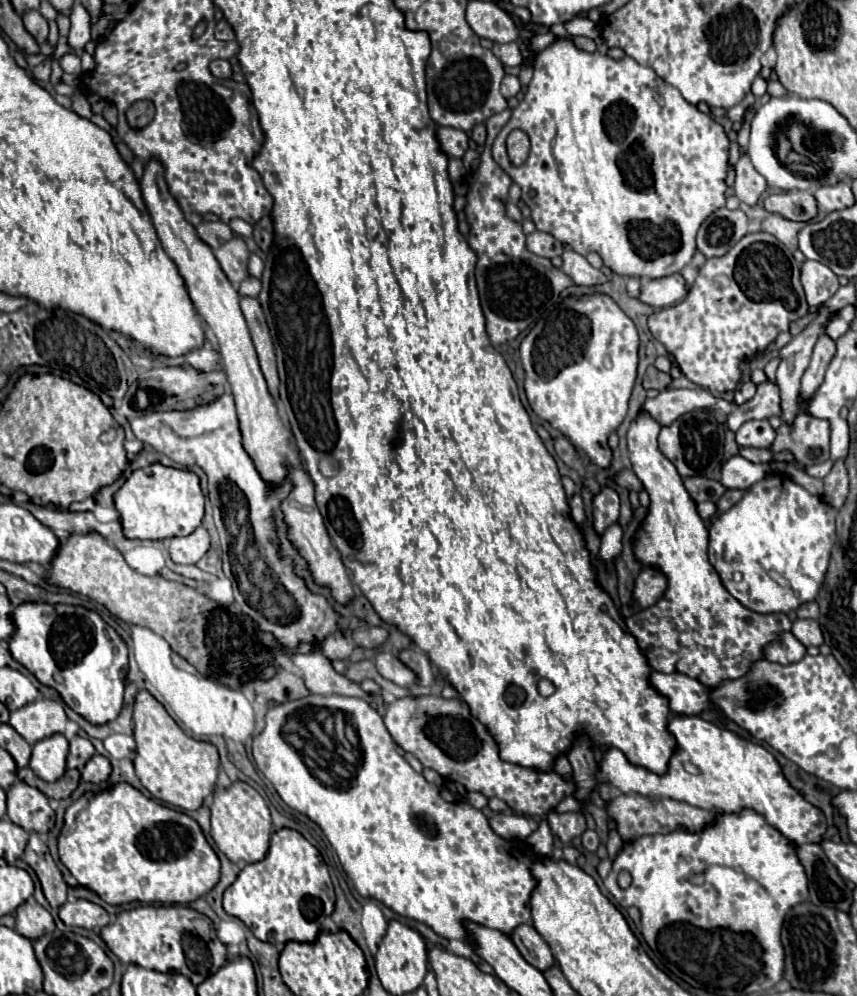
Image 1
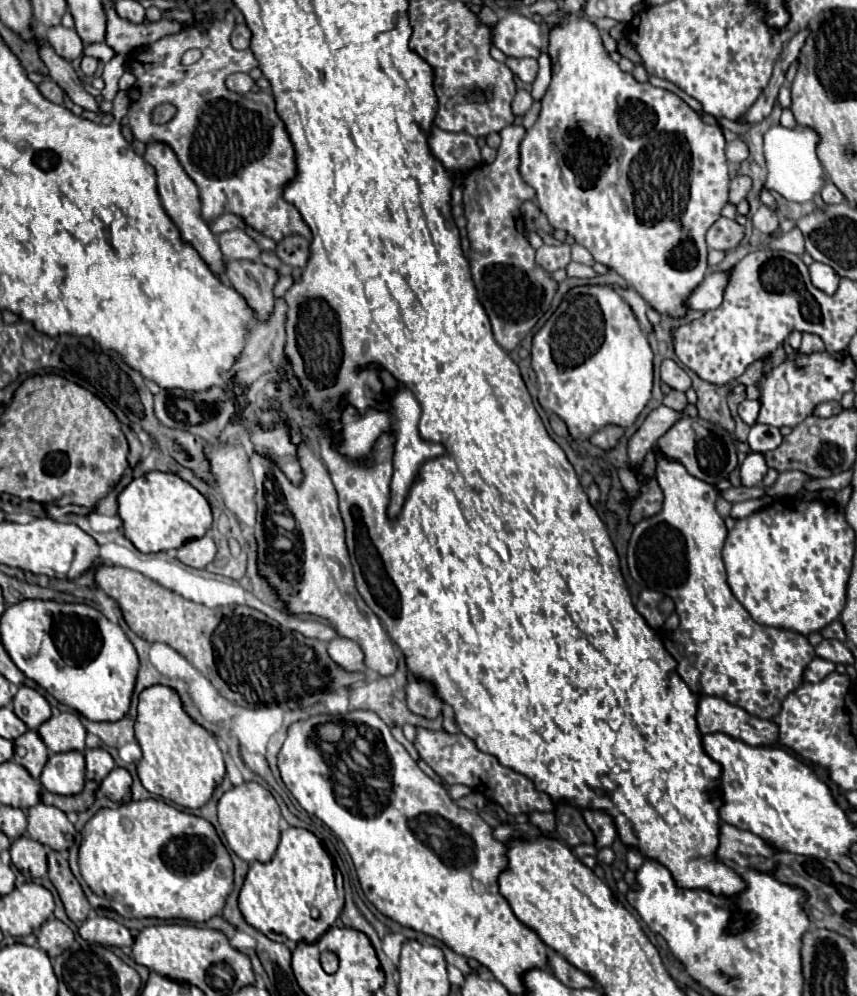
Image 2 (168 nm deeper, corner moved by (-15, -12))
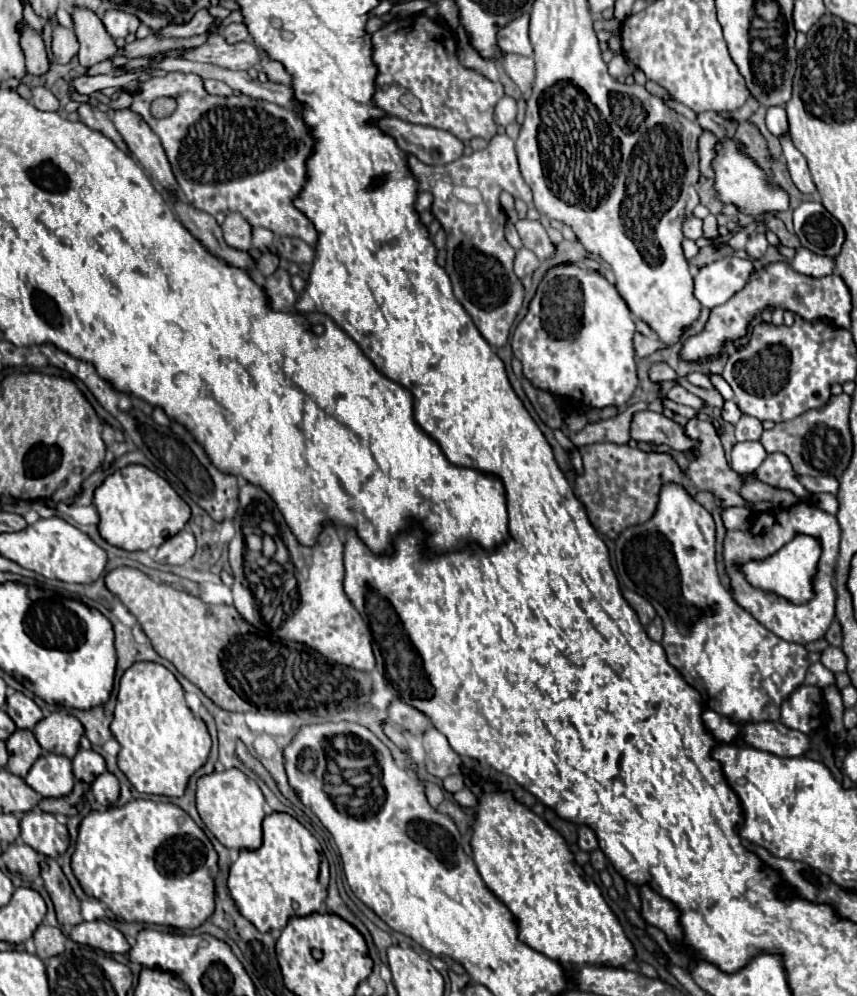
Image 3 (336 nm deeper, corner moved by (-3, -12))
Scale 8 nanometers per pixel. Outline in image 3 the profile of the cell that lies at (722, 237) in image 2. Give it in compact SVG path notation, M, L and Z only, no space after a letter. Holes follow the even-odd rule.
M691 218L683 224L683 234L685 238L691 238L691 240L699 240L703 236L703 220L699 218Z

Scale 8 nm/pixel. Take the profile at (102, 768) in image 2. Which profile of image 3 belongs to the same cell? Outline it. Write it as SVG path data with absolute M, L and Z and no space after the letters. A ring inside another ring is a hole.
M79 750L73 758L74 777L87 782L87 784L91 784L95 780L95 776L103 774L105 770L107 770L105 760L95 750Z

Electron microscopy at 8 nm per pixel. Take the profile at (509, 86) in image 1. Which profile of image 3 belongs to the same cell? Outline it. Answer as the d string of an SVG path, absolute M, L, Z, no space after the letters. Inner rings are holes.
M503 96L497 102L497 106L495 106L495 122L507 126L507 124L515 122L515 116L517 116L517 102L515 102L515 98Z

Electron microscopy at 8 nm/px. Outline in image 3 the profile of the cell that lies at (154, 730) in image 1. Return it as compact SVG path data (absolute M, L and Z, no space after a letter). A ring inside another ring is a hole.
M137 662L121 682L111 732L121 744L117 756L121 772L137 792L181 798L189 778L207 762L211 738L201 720L185 704L185 692L177 678L155 662Z

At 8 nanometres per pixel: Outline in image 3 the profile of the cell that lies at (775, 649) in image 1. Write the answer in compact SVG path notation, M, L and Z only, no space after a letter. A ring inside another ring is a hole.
M815 662L809 666L807 670L807 676L805 676L805 684L813 684L813 686L819 686L819 688L825 688L829 684L835 682L835 676L831 670L827 670L821 662Z

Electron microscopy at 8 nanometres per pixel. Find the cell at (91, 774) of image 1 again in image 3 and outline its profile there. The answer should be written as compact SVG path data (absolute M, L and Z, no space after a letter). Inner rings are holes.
M105 772L99 778L95 778L95 782L91 784L91 792L95 794L99 804L111 806L119 798L119 780L115 778L115 774Z

